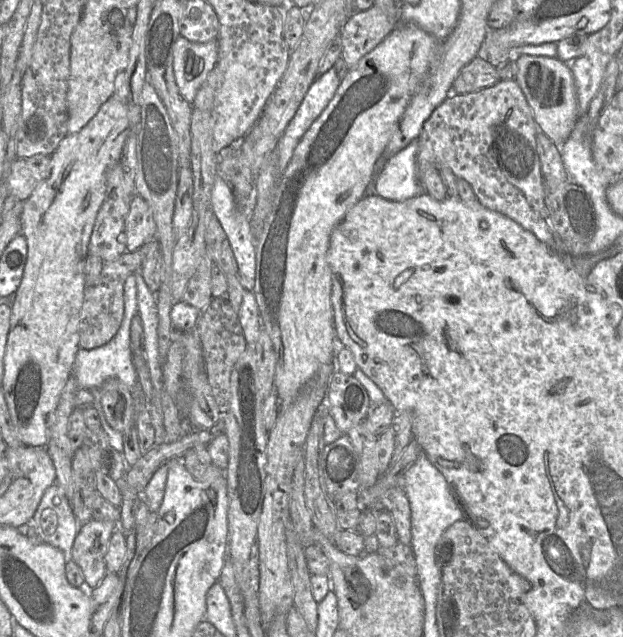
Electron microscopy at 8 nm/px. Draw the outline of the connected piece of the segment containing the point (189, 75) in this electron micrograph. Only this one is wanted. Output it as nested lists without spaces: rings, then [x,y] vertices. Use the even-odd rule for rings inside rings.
[[[180,36],[175,42],[174,79],[181,95],[188,103],[193,102],[208,74],[215,68],[218,57],[218,38],[206,43],[194,43]]]

